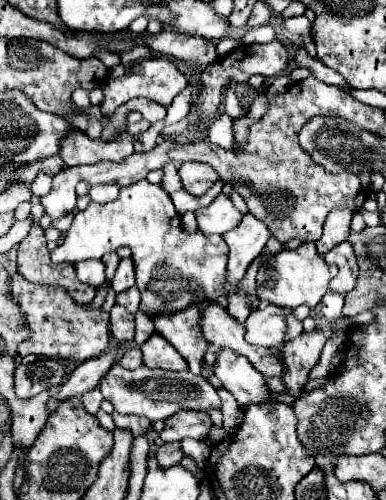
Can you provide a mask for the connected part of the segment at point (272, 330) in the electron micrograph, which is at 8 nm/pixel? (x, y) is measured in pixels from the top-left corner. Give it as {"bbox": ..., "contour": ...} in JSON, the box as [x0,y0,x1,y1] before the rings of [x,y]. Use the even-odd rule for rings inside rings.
{"bbox":[246,305,286,347],"contour":[[[276,305],[256,309],[246,319],[246,341],[262,347],[280,347],[286,333],[286,313]]]}

